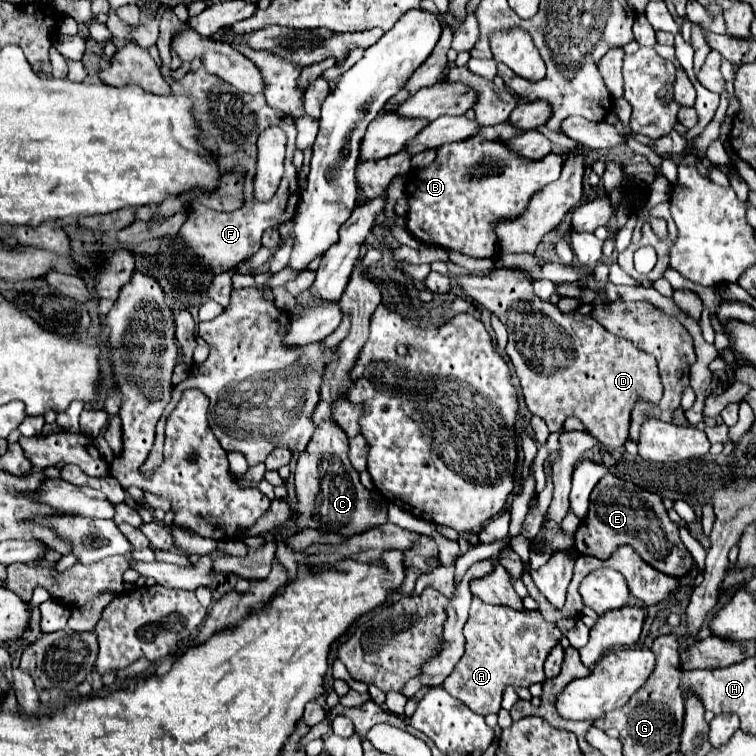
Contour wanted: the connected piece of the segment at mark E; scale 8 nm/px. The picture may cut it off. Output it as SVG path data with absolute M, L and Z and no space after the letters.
M606 475L590 495L590 511L574 535L574 547L582 555L608 559L622 545L630 545L648 565L672 577L688 575L694 567L694 559L680 541L680 529L668 517L662 497L614 475Z

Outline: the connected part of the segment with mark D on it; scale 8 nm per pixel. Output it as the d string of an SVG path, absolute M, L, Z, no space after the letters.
M496 269L492 275L462 275L458 285L470 295L476 303L484 305L488 311L496 313L508 329L506 353L514 365L514 371L520 379L526 407L532 415L538 415L546 421L550 431L560 431L568 417L578 417L584 427L606 447L620 447L628 437L630 413L638 397L658 403L662 399L662 383L658 377L656 359L648 353L638 351L628 339L620 339L608 333L598 321L582 313L562 313L556 305L550 305L536 297L532 291L532 277L518 269Z

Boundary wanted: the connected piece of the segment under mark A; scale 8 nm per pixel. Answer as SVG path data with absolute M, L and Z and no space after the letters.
M472 599L470 615L464 625L466 653L446 677L444 689L458 697L468 709L478 715L498 713L502 693L508 685L530 687L544 681L544 661L554 645L560 643L560 629L554 623L544 621L540 611L514 611L510 607L498 607Z

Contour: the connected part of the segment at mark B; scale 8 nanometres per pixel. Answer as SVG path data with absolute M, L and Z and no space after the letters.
M482 135L442 145L430 165L412 169L406 177L406 229L420 243L476 259L492 259L498 255L498 243L488 243L488 227L500 219L520 217L532 195L556 181L560 171L562 157L556 153L546 155L542 161L520 159L504 141L488 141Z

